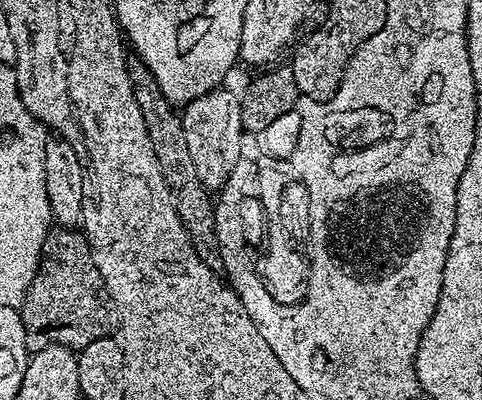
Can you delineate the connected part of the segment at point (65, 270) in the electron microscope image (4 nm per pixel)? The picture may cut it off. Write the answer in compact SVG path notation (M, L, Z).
M62 227L52 228L48 232L43 244L43 253L39 256L39 269L35 273L35 278L31 280L21 312L28 342L39 347L60 345L66 349L82 351L89 343L93 343L93 339L112 336L111 328L116 328L117 325L115 307L111 304L105 279L101 279L101 271L97 271L95 256L91 253L91 244L87 242L82 232Z

